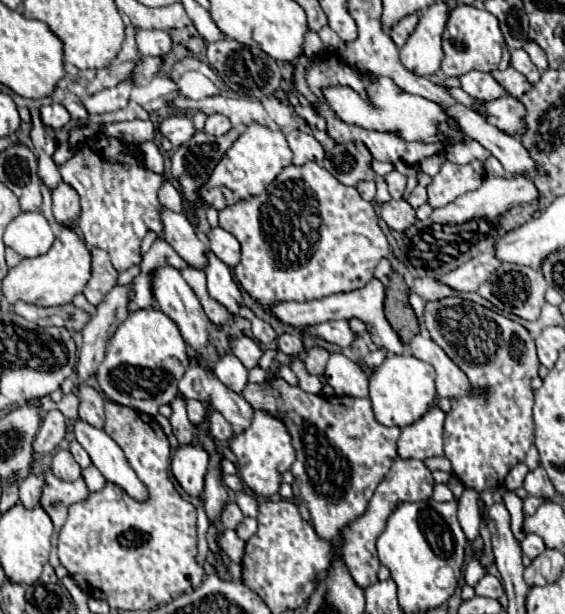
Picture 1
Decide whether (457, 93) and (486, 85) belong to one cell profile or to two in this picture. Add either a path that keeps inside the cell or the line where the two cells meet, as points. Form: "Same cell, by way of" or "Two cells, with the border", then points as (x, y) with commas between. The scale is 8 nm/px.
Two cells, with the border (460, 86), (461, 89), (465, 91), (465, 93), (468, 93), (471, 97), (473, 97), (473, 99), (479, 100), (480, 102)

